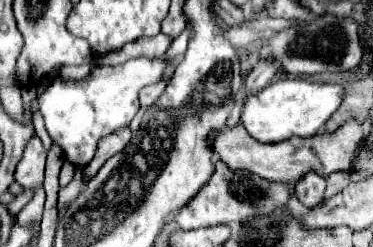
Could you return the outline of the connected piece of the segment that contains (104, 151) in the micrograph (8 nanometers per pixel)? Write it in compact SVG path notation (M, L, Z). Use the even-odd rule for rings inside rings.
M128 127L116 131L116 133L108 135L108 137L104 137L104 139L100 141L100 147L98 147L94 159L92 159L86 167L82 167L84 183L88 183L90 177L96 175L96 171L98 171L110 157L114 157L116 153L124 151L124 147L130 143L130 139L132 139L132 135L130 135L130 129L128 129Z

